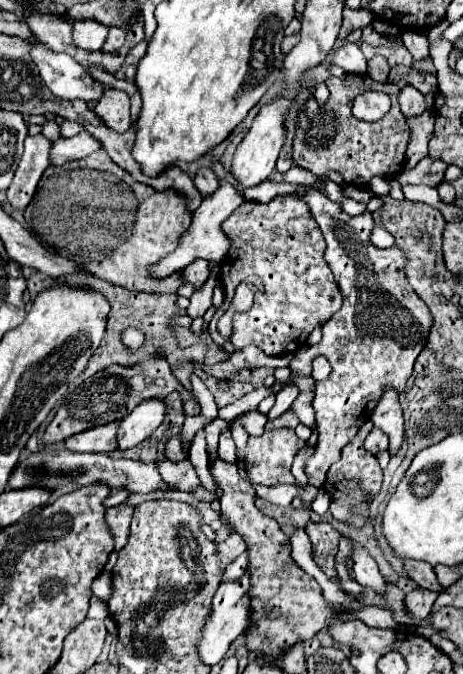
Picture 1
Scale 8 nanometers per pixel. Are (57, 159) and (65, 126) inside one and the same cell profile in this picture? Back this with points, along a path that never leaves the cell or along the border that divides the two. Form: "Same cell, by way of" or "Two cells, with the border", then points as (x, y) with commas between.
Two cells, with the border (62, 138), (74, 137), (74, 135), (78, 135), (78, 133), (81, 133), (85, 130)

